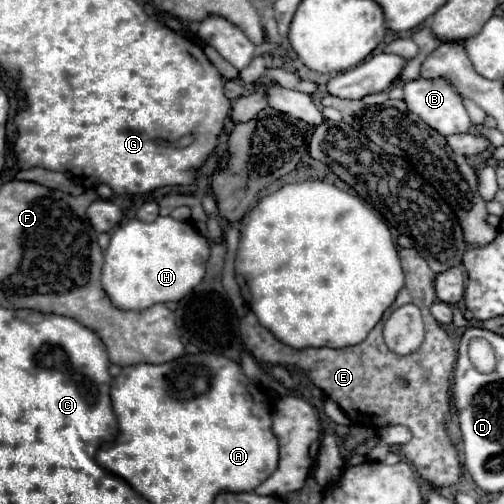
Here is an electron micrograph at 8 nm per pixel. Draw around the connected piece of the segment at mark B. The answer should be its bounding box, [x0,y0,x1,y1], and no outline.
[404,77,472,135]

